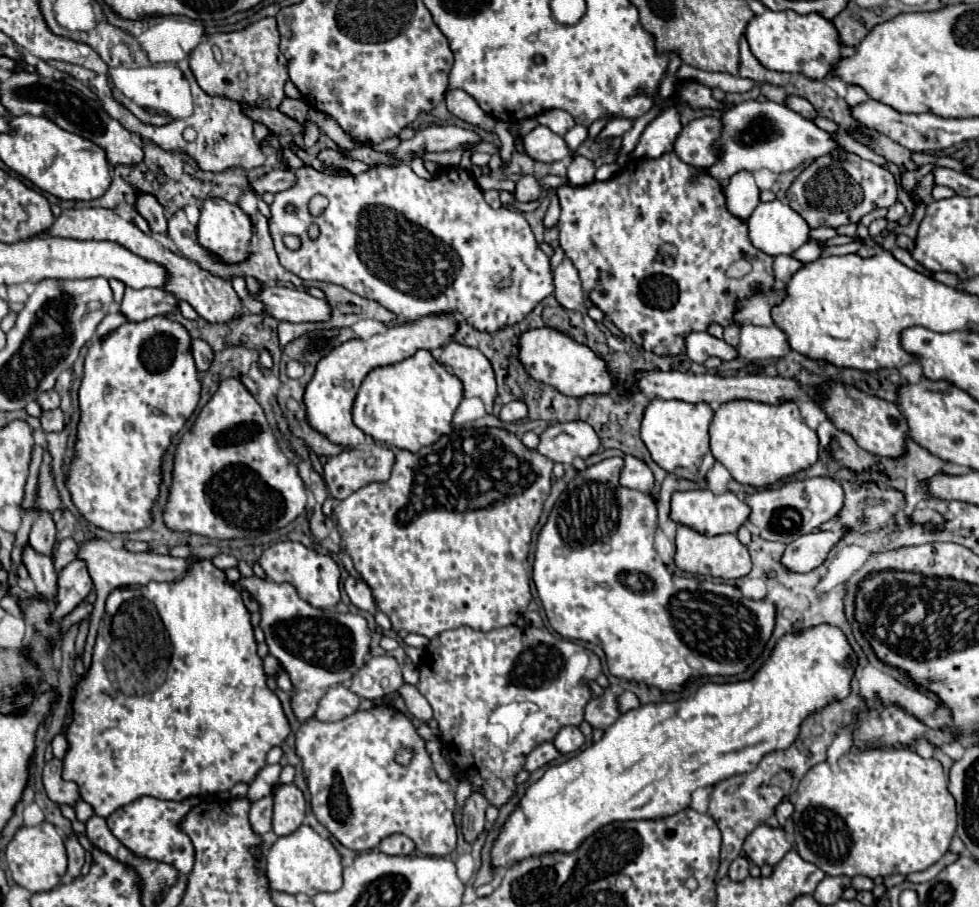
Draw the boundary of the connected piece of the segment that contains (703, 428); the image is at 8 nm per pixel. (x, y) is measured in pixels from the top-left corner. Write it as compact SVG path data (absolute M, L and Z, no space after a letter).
M651 399L641 421L641 439L647 445L655 463L663 467L667 473L691 481L701 481L715 463L715 457L711 455L709 449L711 417L713 417L713 409L707 403L691 405L685 401Z

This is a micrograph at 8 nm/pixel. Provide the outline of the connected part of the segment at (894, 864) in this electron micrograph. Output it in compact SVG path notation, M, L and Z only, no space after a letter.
M899 747L899 749L865 749L865 751L849 751L835 765L827 765L827 761L825 761L825 763L819 763L817 767L809 769L809 775L805 775L805 779L801 779L801 787L797 789L793 823L795 823L795 847L805 861L817 865L827 875L849 875L849 877L865 875L865 877L875 879L877 875L887 877L893 873L909 875L913 871L925 871L927 867L937 863L947 853L949 843L955 835L957 813L955 813L955 799L947 791L947 775L943 773L943 767L937 759L933 759L933 757L923 759L915 751L909 751L905 747Z

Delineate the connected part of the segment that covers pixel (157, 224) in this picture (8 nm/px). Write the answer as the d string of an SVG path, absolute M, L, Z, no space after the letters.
M137 195L137 213L145 217L145 221L151 225L153 233L163 233L167 231L167 217L165 217L165 209L161 207L161 203L157 203L157 199L153 199L153 195Z

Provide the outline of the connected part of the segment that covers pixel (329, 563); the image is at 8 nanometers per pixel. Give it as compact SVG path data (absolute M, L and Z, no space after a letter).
M281 541L271 545L263 555L259 565L263 567L263 571L267 573L267 577L275 583L291 583L297 593L301 595L301 599L305 599L309 605L317 607L317 609L331 609L339 603L339 567L337 563L327 557L327 555L319 555L311 549L307 549L301 543L293 543L293 541Z

